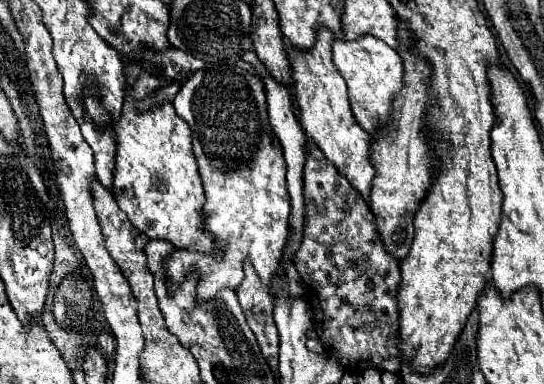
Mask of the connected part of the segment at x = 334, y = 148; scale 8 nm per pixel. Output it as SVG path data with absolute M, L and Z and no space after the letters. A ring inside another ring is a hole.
M327 29L317 33L317 43L309 53L297 51L291 45L287 47L287 55L293 67L293 81L295 81L295 101L299 109L299 121L307 137L325 153L325 157L337 167L337 171L363 195L367 203L371 203L371 181L375 179L375 167L371 165L371 135L359 127L355 121L351 107L347 85L341 73L333 65L331 53L333 35Z

